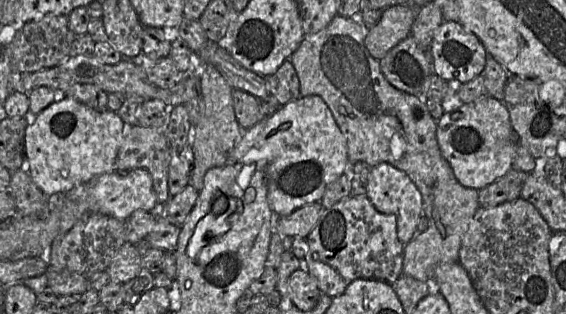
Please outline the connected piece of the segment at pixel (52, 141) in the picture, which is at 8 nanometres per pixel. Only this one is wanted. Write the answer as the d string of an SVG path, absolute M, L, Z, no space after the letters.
M65 97L56 100L38 115L28 112L25 117L28 126L24 135L24 162L21 169L30 175L36 186L47 196L68 192L97 176L117 171L115 162L125 137L125 123L117 112L97 111L73 98Z

